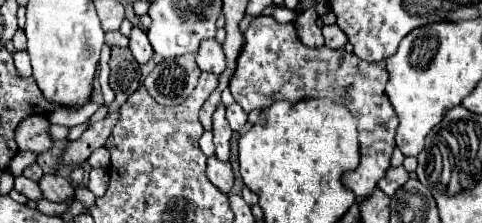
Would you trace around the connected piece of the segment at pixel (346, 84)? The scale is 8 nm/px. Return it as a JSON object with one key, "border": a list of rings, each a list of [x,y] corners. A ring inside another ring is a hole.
{"border":[[[258,16],[244,32],[246,46],[236,64],[236,72],[230,78],[230,92],[234,100],[246,110],[266,108],[276,100],[296,102],[300,98],[328,98],[344,104],[356,118],[359,132],[360,164],[352,174],[342,178],[342,184],[354,192],[356,202],[366,200],[376,188],[378,180],[390,168],[390,156],[396,148],[394,134],[398,118],[390,100],[384,94],[388,72],[384,62],[364,62],[356,54],[344,50],[308,48],[298,36],[294,24],[278,24],[272,16]]]}

